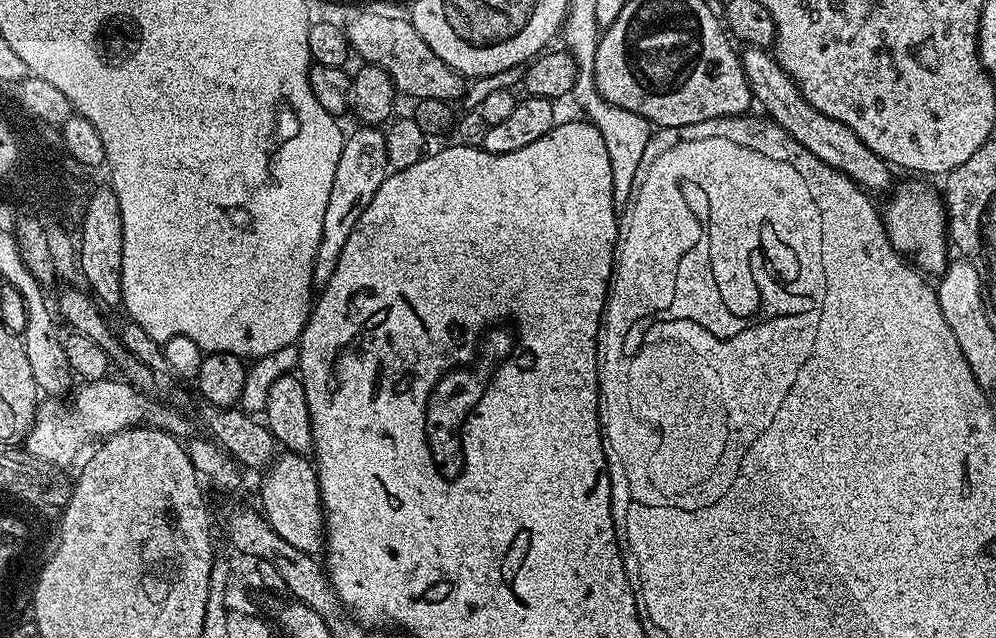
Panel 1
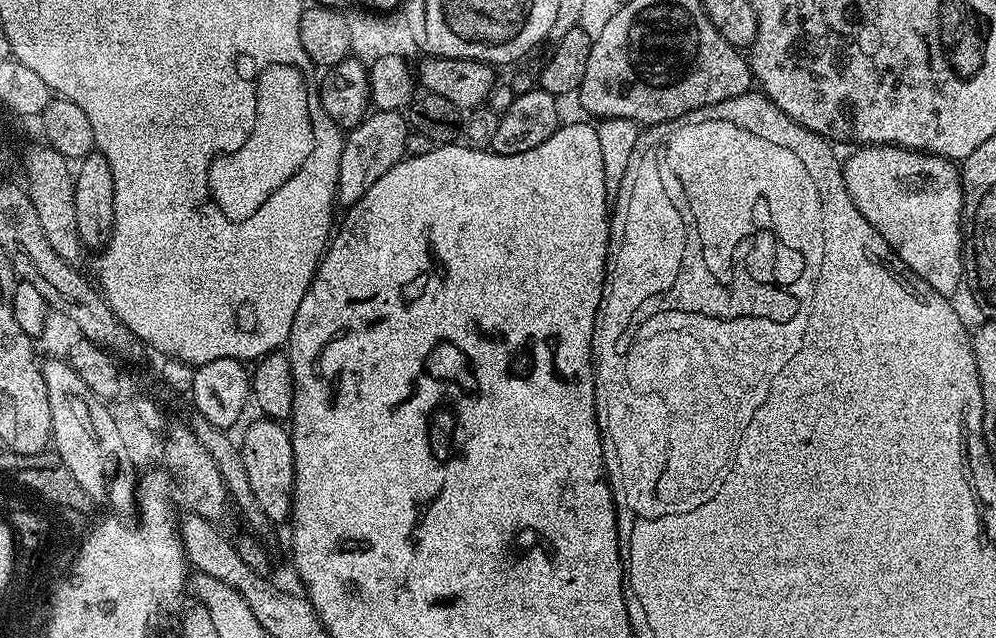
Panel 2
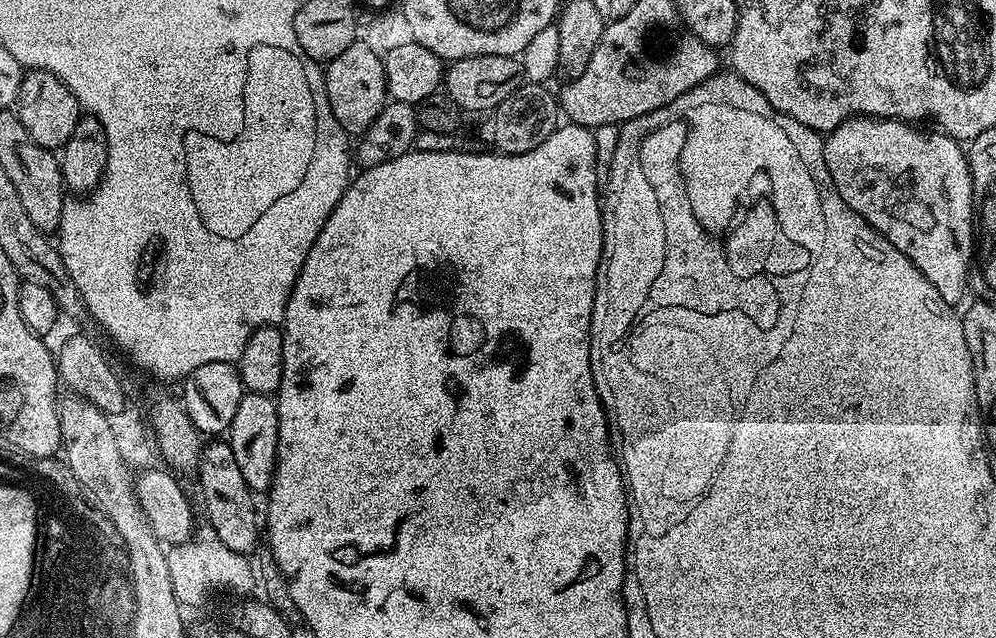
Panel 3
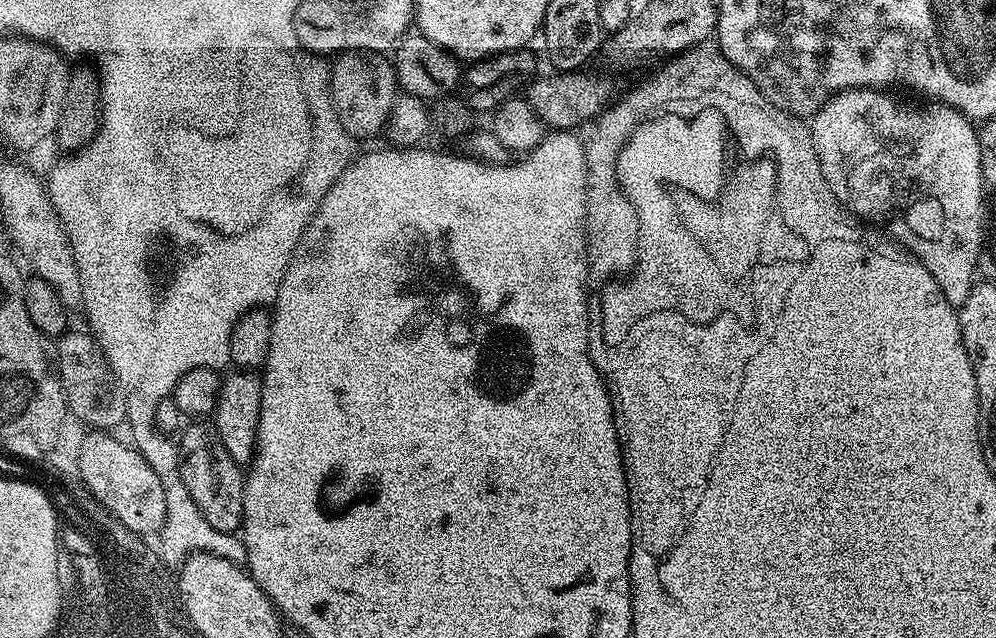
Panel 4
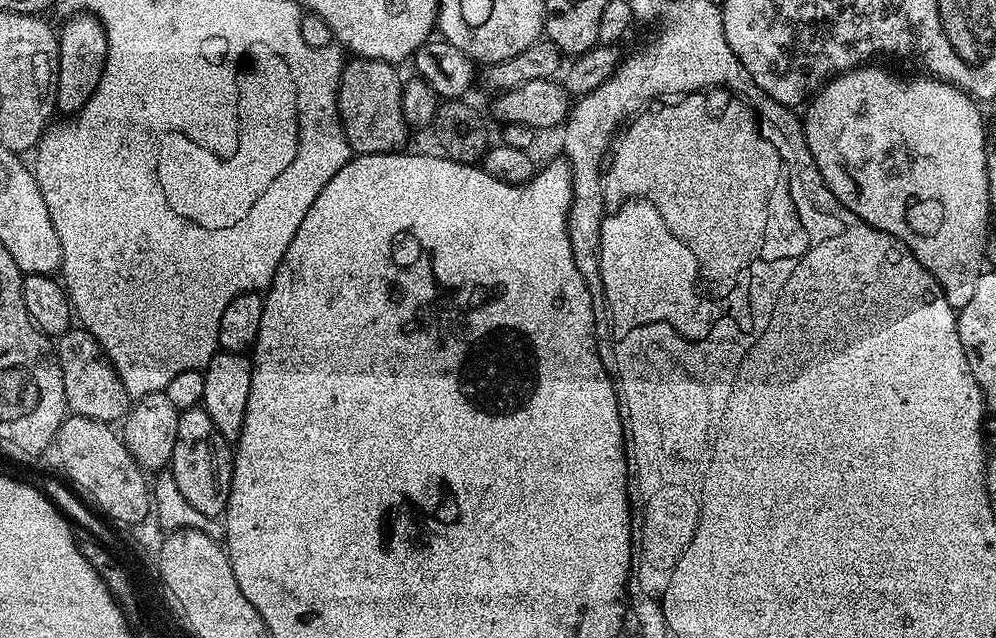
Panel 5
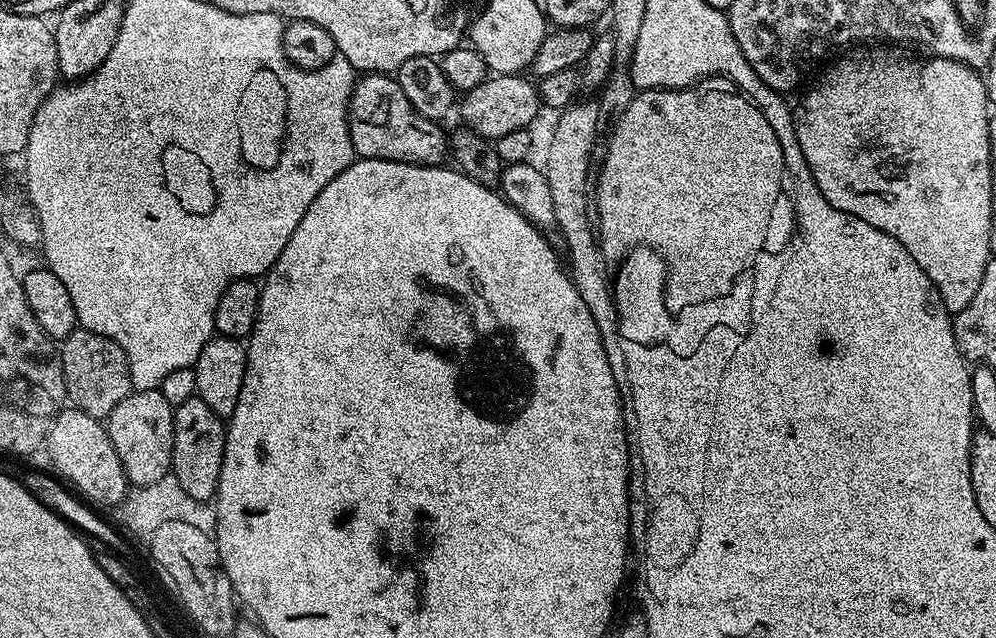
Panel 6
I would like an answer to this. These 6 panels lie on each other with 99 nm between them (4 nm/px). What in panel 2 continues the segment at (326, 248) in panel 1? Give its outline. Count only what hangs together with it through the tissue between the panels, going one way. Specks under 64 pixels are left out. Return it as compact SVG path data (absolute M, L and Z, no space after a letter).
M373 111L364 117L363 122L351 129L344 138L344 150L340 163L340 174L336 183L336 198L341 205L356 204L386 170L390 170L399 160L404 159L408 152L410 125L403 111Z

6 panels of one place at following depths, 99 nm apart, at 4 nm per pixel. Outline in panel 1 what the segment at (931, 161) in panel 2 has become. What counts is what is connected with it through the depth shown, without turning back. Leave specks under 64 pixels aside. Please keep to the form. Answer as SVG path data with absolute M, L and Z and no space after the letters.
M908 178L905 184L897 183L891 189L892 197L882 208L884 229L890 242L901 256L907 258L921 273L942 274L948 269L950 255L950 233L948 214L941 193L931 188L931 183L920 178Z

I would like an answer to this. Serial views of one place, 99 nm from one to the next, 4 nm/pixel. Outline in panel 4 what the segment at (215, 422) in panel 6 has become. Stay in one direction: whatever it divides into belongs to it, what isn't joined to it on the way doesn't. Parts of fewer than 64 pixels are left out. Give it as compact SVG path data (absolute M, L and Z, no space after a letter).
M192 422L178 439L180 450L180 473L182 482L186 482L186 490L190 490L190 498L194 498L198 510L202 510L202 518L210 522L217 530L233 534L241 531L244 523L244 482L245 473L241 465L230 458L226 446L222 446L222 438L218 438L215 427L208 422Z

